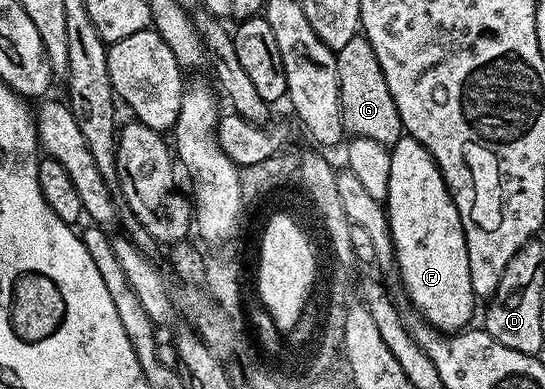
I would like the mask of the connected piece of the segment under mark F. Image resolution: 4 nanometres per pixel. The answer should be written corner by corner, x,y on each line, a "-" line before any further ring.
412,137
400,138
391,146
390,191
386,208
388,226
392,232
392,249
396,252
396,267
400,270
400,285
412,300
411,308
441,333
459,333
473,324
478,298
470,283
470,259
466,251
466,235
462,231
462,219
454,199
442,179
436,160

